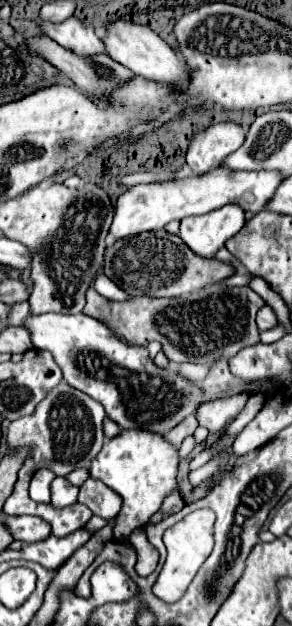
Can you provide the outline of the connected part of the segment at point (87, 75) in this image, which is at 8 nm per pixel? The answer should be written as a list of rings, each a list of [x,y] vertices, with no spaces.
[[[28,37],[26,41],[28,53],[36,55],[36,57],[44,57],[44,61],[48,61],[52,67],[56,67],[62,75],[66,75],[68,79],[72,79],[72,83],[76,87],[80,87],[82,91],[94,95],[94,97],[104,97],[108,91],[112,91],[114,87],[118,87],[120,83],[128,81],[130,77],[134,77],[134,73],[130,69],[126,69],[124,65],[112,61],[108,55],[100,55],[100,57],[76,57],[76,53],[72,53],[70,49],[64,49],[62,45],[58,45],[56,41],[52,41],[50,37]]]

